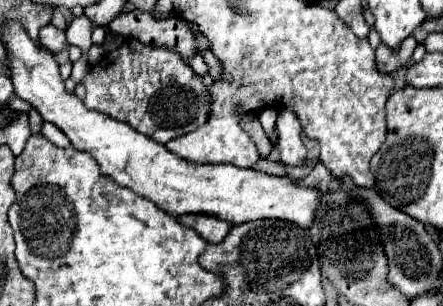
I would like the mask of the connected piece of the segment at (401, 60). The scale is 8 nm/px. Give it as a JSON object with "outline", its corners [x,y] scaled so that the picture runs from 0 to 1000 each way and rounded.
{"outline":[[[937,121],[910,127],[896,160],[883,160],[869,141],[856,141],[856,154],[851,154],[851,212],[856,212],[856,225],[869,232],[869,239],[887,239],[887,232],[914,219],[928,199],[928,180],[932,180],[937,154],[941,154]]]}

